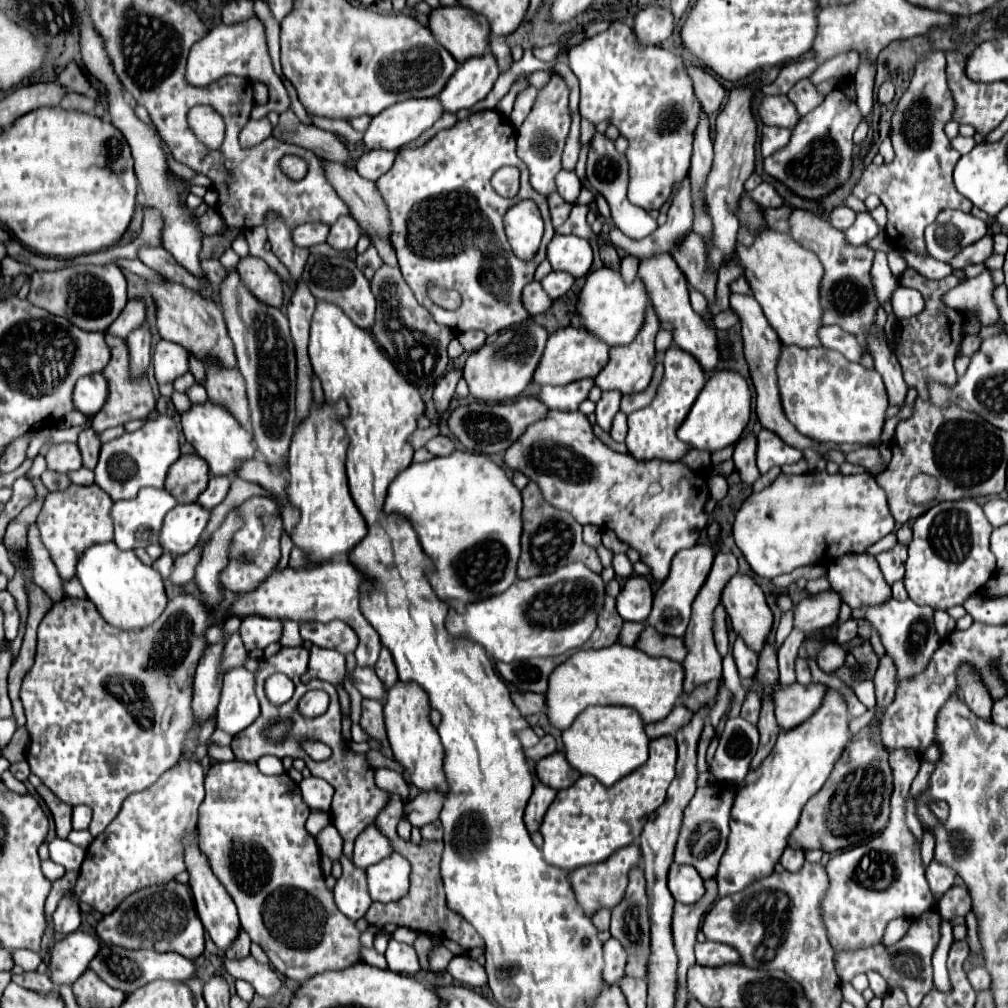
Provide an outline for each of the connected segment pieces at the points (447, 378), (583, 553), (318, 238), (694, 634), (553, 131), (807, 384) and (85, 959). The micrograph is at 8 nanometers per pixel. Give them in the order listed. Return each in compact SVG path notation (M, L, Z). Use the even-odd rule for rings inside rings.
M452 367L438 383L436 383L436 389L434 389L434 401L436 401L436 407L440 413L444 413L448 409L448 403L456 391L456 385L462 377L462 369L460 367Z
M532 481L522 489L522 499L524 499L524 509L522 509L524 531L522 531L522 555L518 561L518 579L552 573L558 567L558 559L560 567L578 559L584 561L584 565L588 565L594 573L602 571L602 563L596 551L582 541L582 525L568 511L556 509L550 503L546 503L544 497L540 495L540 487L534 485Z
M306 223L306 225L300 225L300 227L296 227L292 231L292 239L300 247L312 247L312 245L324 243L326 237L328 237L328 231L330 231L328 225L322 225L322 223Z
M718 553L714 559L714 565L710 569L710 575L704 583L704 587L700 589L700 593L696 595L696 601L692 603L692 619L690 625L684 633L684 645L688 649L688 657L682 661L684 667L684 691L692 691L692 687L704 683L704 681L712 681L712 679L720 679L722 677L722 657L716 651L714 645L714 609L720 603L720 595L722 589L726 587L726 583L730 581L730 577L738 571L738 561L732 553Z
M552 71L550 81L538 91L532 111L528 113L524 123L518 127L516 153L530 169L530 185L542 195L556 191L554 177L562 169L562 165L560 165L562 149L564 149L564 141L568 137L570 123L572 123L572 117L568 111L568 95L570 95L570 89L568 89L566 81L558 73Z
M788 345L782 347L776 373L784 413L802 435L822 443L880 445L888 395L878 371L864 369L826 347L802 349Z
M74 931L50 949L50 979L58 985L72 985L90 965L92 957L98 953L98 939L84 933Z

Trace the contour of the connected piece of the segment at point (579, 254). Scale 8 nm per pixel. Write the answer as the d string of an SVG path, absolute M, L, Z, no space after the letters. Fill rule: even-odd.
M554 235L548 245L548 261L554 271L584 277L592 265L592 247L588 239L576 235Z

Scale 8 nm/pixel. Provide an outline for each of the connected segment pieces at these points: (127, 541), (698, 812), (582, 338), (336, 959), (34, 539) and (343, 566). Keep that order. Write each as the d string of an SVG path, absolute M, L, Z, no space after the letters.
M140 489L138 497L134 497L132 501L116 501L112 505L112 521L114 521L114 543L118 545L118 549L128 551L158 543L164 515L176 505L178 505L176 499L166 489Z
M708 785L696 789L696 795L684 809L684 821L674 853L676 863L704 867L704 877L714 877L718 873L720 857L726 851L726 839L730 833L728 821L730 821L732 799L734 799L734 789L728 785Z
M574 327L558 329L548 337L546 349L534 371L532 381L542 387L542 385L568 385L576 379L596 377L600 373L600 369L608 363L608 351L610 351L610 347L606 343L602 343L598 337L586 333L584 329L574 329Z
M228 761L228 763L214 763L208 773L206 773L206 779L204 779L204 785L206 785L206 797L200 805L200 819L198 819L198 843L200 847L204 849L204 853L208 855L208 861L210 861L210 867L214 871L214 875L220 879L220 883L226 887L226 891L230 893L230 897L234 899L236 907L238 907L238 915L240 915L240 925L242 929L250 935L250 939L254 943L258 943L262 947L262 951L268 955L272 967L276 971L280 971L284 977L290 977L298 983L304 983L306 977L314 977L322 971L330 971L330 969L344 969L344 967L350 967L354 963L360 961L358 953L360 953L360 931L356 929L354 921L344 917L340 913L340 909L336 907L334 899L332 899L332 893L326 889L326 883L324 883L324 875L320 871L320 851L318 851L318 843L316 839L304 829L304 823L310 815L310 809L308 805L304 803L302 795L300 795L300 787L288 777L288 775L276 775L276 777L268 777L264 773L260 773L258 765L256 763L244 763L244 761Z
M36 523L28 525L28 549L32 553L32 579L38 587L44 589L44 593L50 599L64 599L64 587L62 587L62 579L50 559L50 553L46 551L42 539L40 539L40 531L36 527Z
M346 559L346 561L332 561L324 565L316 565L312 569L292 569L286 567L282 571L272 573L258 589L240 595L228 609L226 613L236 615L238 619L244 619L248 615L260 615L268 619L292 619L296 623L330 623L334 619L340 619L348 623L358 639L360 645L356 649L356 661L360 667L374 667L380 655L380 637L372 629L372 625L364 619L360 613L360 583L362 575L358 569Z

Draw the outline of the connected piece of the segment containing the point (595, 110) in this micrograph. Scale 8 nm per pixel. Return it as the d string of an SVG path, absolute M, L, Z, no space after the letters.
M614 21L610 29L574 45L568 53L570 69L580 81L580 113L590 123L608 121L614 125L622 137L628 139L626 159L630 165L630 187L628 199L646 209L660 209L672 195L674 185L680 185L690 169L692 143L696 125L700 121L702 105L694 95L692 79L686 73L682 57L664 47L640 47L636 35L626 23Z

